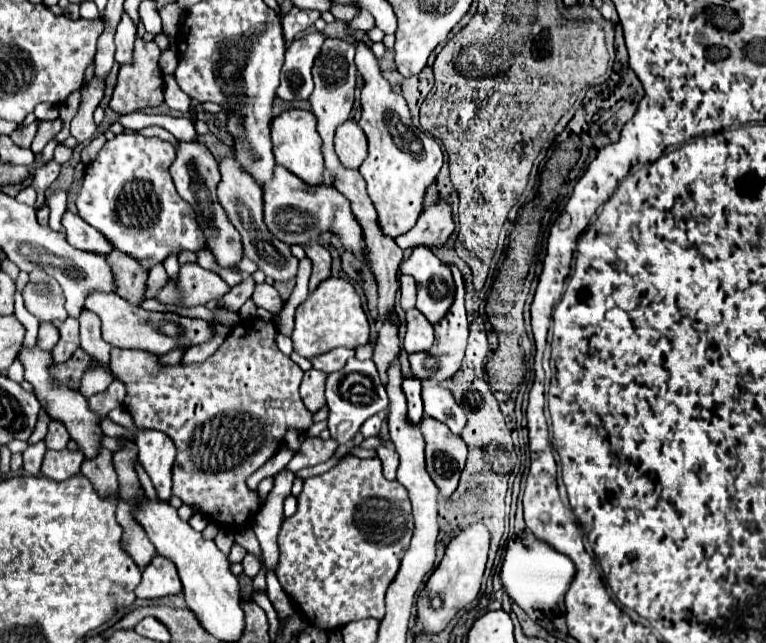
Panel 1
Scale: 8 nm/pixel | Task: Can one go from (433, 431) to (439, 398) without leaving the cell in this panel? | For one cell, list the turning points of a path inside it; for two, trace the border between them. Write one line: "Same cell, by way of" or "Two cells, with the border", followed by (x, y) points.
Two cells, with the border (423, 416), (432, 417), (435, 418), (435, 421), (443, 422), (443, 425), (447, 425), (447, 429), (450, 429), (451, 433), (460, 435)

